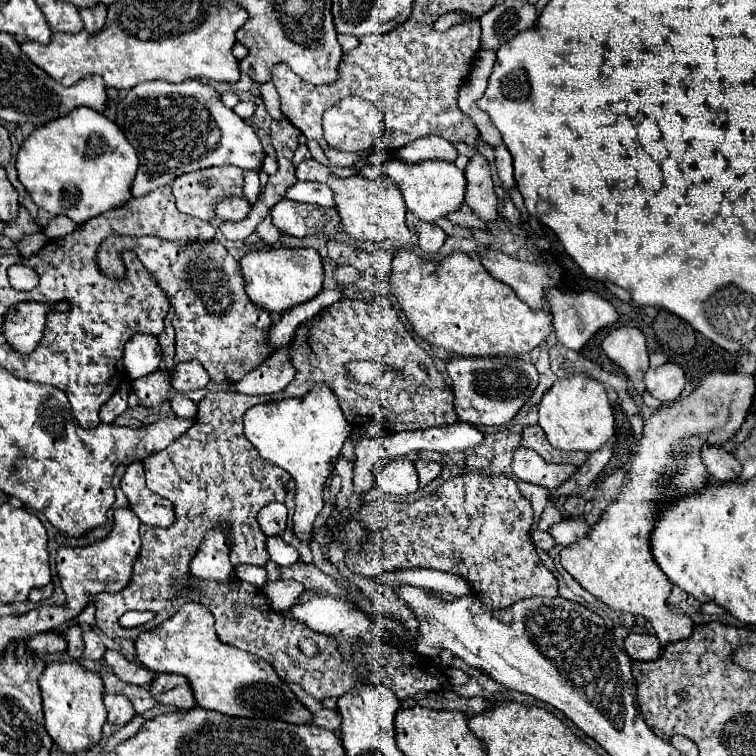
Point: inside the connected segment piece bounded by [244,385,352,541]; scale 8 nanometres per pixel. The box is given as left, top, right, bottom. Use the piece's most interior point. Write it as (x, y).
(304, 436)

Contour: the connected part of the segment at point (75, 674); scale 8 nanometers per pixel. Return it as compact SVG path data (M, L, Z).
M54 661L48 663L44 673L40 675L40 691L42 691L42 707L44 707L44 723L46 731L54 739L54 743L66 753L78 753L86 747L94 747L102 739L102 725L106 723L106 709L102 703L104 683L102 677L80 663L72 661Z

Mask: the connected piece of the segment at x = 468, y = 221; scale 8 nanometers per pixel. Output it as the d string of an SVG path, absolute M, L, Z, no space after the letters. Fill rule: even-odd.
M466 203L460 207L460 211L450 213L446 219L450 219L450 221L456 223L456 225L468 227L468 229L486 229L486 223L480 221L480 217L476 217L476 213L474 213Z

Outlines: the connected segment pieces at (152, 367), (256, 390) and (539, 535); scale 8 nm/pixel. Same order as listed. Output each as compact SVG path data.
M134 335L124 347L124 367L132 381L158 371L160 361L162 349L152 335Z
M286 345L272 353L258 369L250 371L240 381L234 381L228 391L244 395L268 395L284 389L294 375L294 368L290 365L290 345Z
M532 531L530 537L532 537L532 543L534 543L538 549L544 549L544 551L548 551L548 549L552 549L552 547L556 545L554 539L552 539L548 533L544 533L544 531Z

